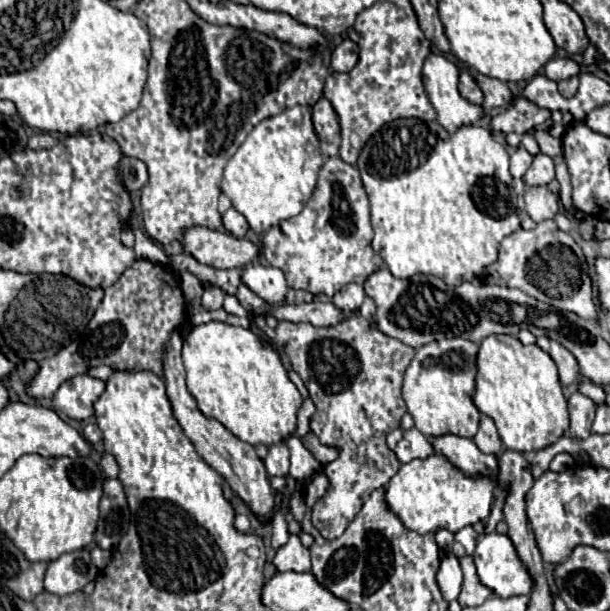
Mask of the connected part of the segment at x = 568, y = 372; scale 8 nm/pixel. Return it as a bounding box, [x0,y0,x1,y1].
[537,337,579,385]

